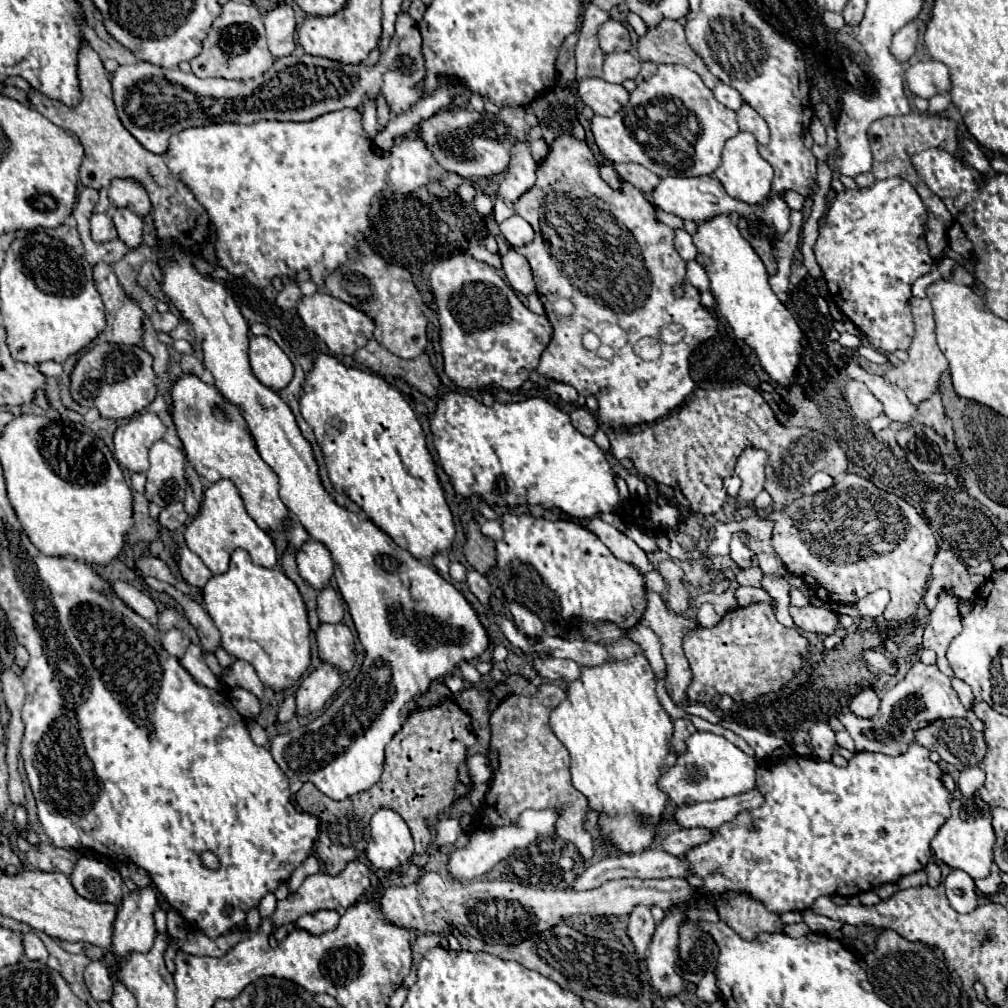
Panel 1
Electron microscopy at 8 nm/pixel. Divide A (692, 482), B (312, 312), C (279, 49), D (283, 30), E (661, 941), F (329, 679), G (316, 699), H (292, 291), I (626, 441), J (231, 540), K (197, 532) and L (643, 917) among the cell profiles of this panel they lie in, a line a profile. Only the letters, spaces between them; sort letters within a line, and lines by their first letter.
A I
B
C D
E
F G
H
J K
L

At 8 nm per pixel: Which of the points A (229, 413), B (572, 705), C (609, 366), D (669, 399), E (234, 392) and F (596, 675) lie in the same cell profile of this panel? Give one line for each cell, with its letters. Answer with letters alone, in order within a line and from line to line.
A
B F
C D
E

